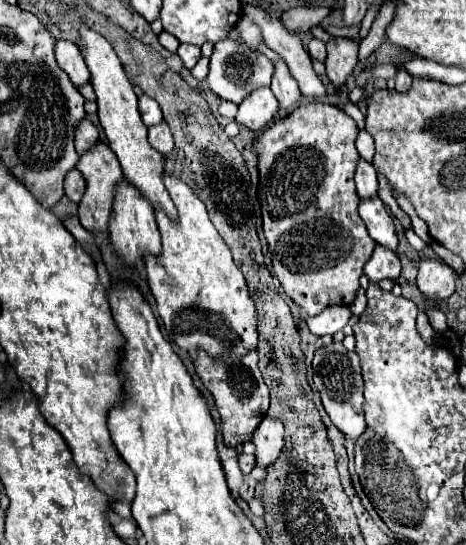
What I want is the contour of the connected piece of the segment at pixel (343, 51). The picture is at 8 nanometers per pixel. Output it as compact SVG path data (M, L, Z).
M334 37L328 45L328 57L324 61L326 75L332 81L336 89L340 89L346 79L352 75L356 63L358 63L358 45L344 37Z

